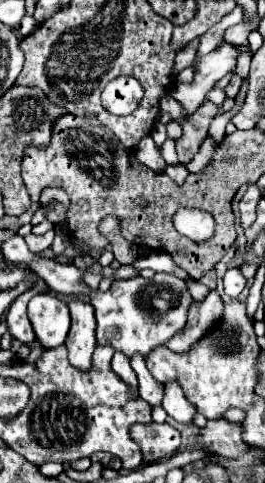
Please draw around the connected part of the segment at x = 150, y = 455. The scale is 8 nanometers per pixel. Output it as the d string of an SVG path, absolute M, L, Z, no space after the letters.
M133 424L129 428L131 438L139 444L143 462L153 464L159 458L169 458L179 450L181 436L169 424Z

